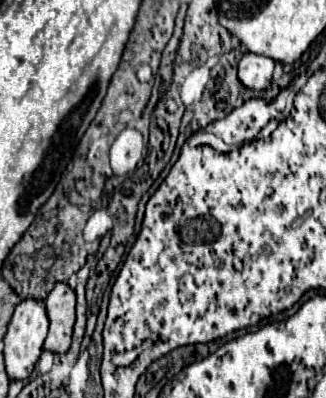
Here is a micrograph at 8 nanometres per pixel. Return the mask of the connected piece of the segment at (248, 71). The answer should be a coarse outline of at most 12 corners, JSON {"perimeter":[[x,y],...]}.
{"perimeter":[[254,52],[242,56],[238,78],[244,86],[270,86],[274,60]]}

